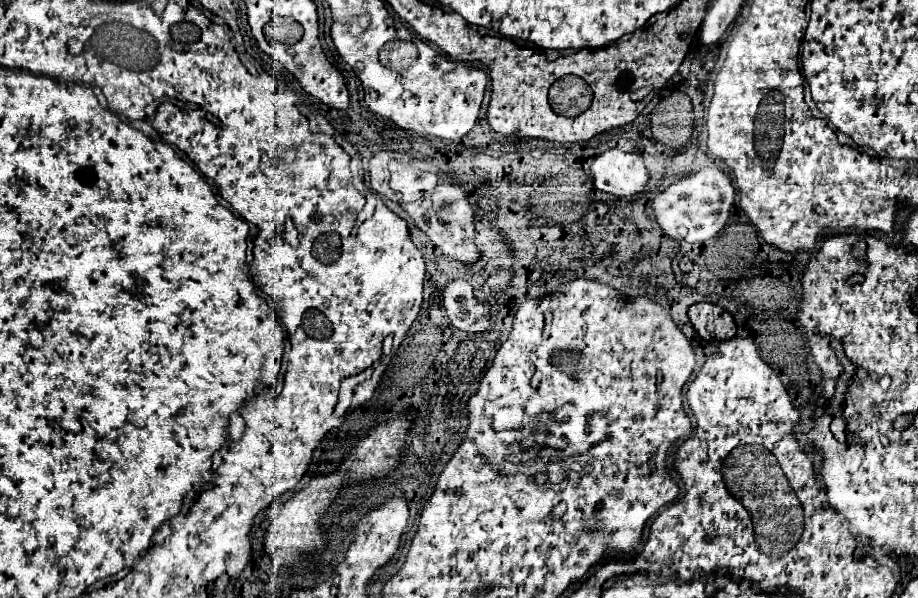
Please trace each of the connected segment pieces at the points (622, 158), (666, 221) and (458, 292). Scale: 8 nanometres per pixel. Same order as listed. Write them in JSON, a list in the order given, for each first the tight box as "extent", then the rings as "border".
[{"extent":[592,148,648,196],"border":[[[612,148],[592,162],[594,184],[598,190],[616,196],[634,196],[644,192],[648,184],[648,170],[642,156]]]},{"extent":[652,168,736,242],"border":[[[702,168],[686,178],[676,180],[670,188],[658,194],[652,202],[652,208],[656,222],[666,236],[684,242],[704,242],[714,238],[728,224],[734,196],[736,192],[728,174],[718,168]]]},{"extent":[444,280,490,332],"border":[[[450,280],[444,288],[444,308],[450,322],[464,332],[486,332],[490,328],[490,308],[474,298],[466,280]]]}]

